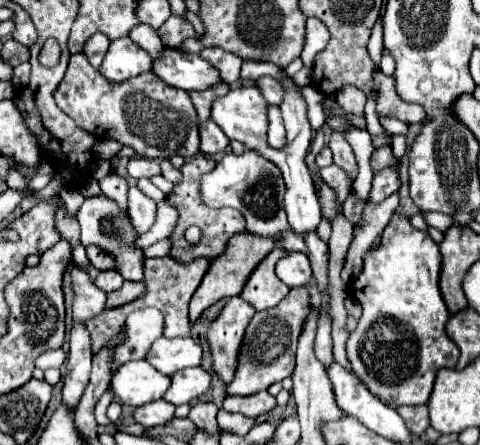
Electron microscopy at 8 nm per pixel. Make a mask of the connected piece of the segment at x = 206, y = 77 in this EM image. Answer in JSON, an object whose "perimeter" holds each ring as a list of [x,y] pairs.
{"perimeter":[[[170,47],[164,49],[152,71],[168,85],[184,91],[206,91],[222,81],[218,69],[214,69],[200,55],[186,55]]]}

